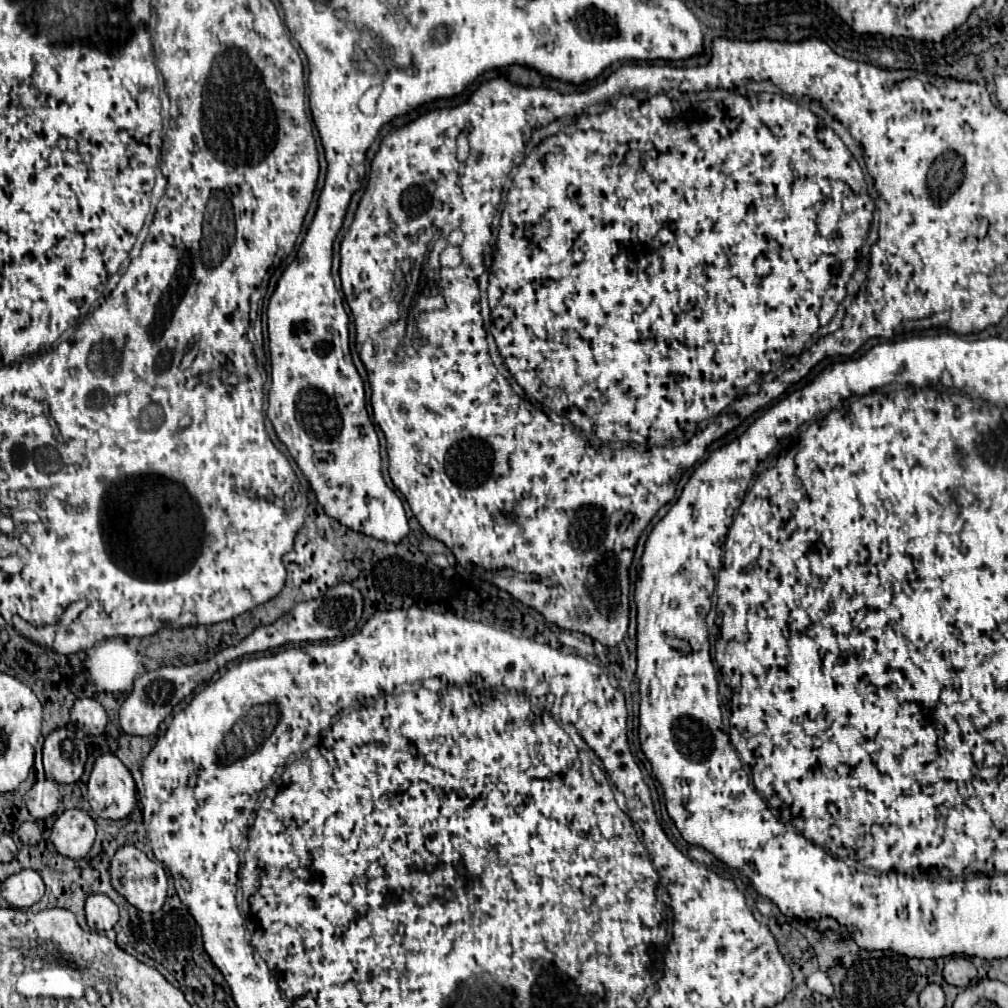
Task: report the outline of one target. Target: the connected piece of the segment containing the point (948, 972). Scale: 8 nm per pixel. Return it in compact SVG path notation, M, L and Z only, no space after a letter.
M952 957L944 965L944 979L954 987L968 987L976 977L976 967L964 957Z

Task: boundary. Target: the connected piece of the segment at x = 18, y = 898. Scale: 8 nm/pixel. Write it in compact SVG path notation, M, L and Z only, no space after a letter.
M24 869L16 875L10 875L2 885L2 897L10 907L26 909L38 903L44 895L44 883L38 871Z

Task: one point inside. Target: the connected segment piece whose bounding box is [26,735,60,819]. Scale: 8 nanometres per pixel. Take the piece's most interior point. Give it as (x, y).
(42, 800)

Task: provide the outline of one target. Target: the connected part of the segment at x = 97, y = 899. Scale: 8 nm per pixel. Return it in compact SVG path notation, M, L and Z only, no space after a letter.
M90 895L86 899L86 921L92 931L110 931L118 921L118 907L108 895Z

